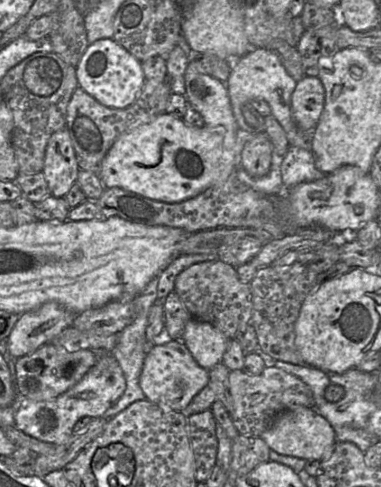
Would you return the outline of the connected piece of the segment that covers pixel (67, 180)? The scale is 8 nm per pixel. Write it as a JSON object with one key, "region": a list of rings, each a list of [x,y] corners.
{"region":[[[65,127],[50,137],[45,153],[43,173],[50,195],[65,197],[76,183],[79,170],[70,133]]]}

